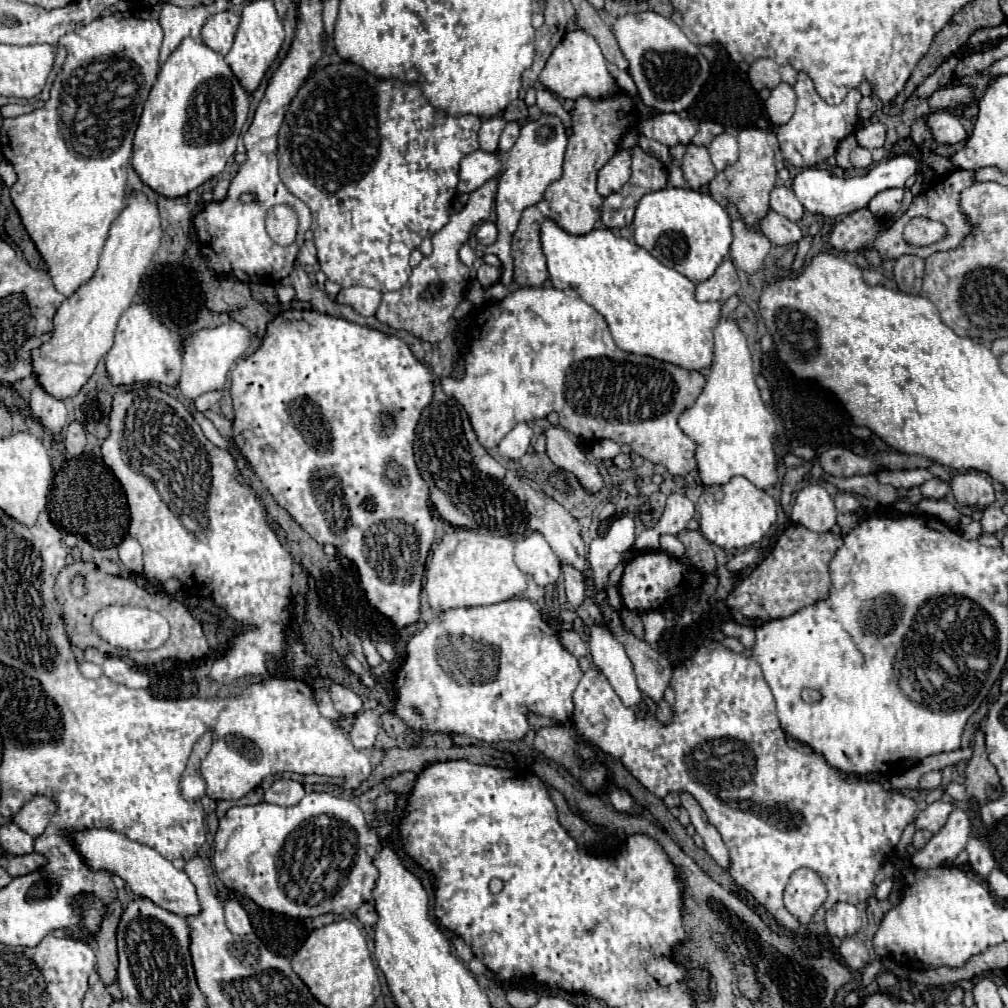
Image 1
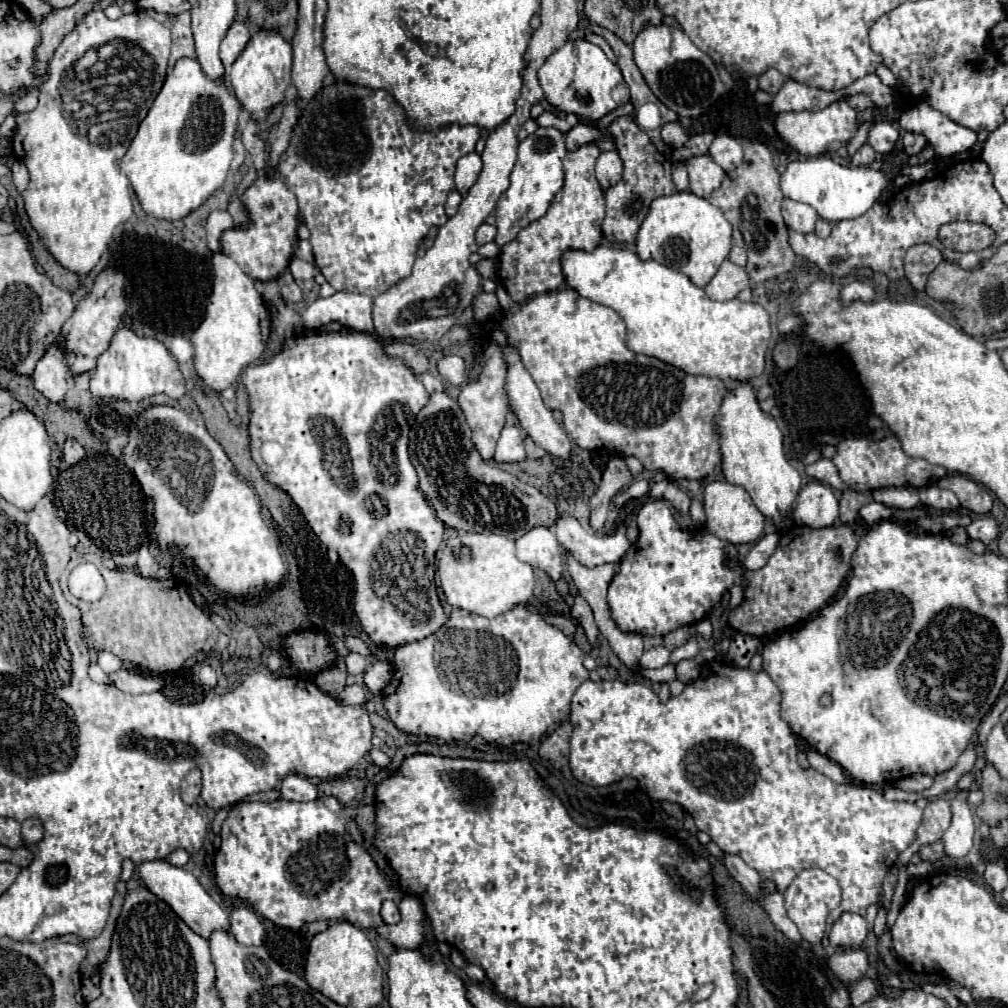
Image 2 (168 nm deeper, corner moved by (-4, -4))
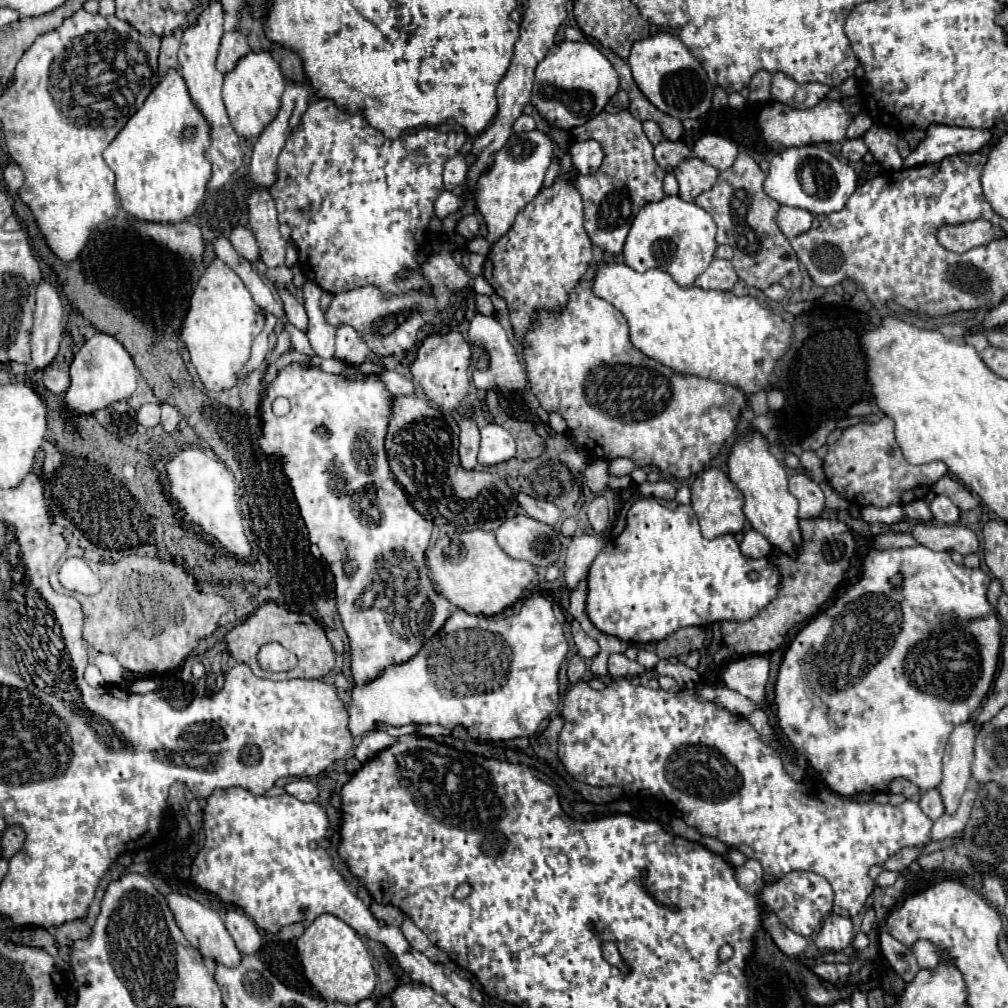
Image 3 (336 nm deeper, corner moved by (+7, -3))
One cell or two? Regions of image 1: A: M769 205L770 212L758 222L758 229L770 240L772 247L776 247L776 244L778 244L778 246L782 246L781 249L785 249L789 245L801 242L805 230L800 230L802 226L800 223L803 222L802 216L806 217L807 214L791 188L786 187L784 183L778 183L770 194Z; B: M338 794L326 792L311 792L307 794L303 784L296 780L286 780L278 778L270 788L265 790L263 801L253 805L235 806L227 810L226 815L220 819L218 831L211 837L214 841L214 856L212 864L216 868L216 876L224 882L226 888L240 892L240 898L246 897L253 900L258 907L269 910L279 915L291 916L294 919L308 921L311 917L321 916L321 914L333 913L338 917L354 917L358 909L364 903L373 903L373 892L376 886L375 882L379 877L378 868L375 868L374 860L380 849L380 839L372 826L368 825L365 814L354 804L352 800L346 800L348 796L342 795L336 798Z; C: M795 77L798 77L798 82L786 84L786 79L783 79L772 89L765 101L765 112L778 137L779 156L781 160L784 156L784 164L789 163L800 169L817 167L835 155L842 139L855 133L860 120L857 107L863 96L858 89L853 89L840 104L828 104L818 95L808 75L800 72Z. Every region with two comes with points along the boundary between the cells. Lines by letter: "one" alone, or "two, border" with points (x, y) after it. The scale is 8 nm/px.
A: two, border (770, 209), (785, 216), (799, 223)
B: two, border (306, 795), (294, 805), (289, 806), (263, 801)
C: two, border (793, 84), (792, 87), (796, 97), (793, 113), (784, 123), (774, 128)

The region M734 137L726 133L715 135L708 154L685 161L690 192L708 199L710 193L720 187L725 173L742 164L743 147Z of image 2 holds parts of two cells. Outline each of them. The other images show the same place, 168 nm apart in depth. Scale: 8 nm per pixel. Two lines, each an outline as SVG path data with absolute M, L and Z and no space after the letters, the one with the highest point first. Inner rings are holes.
M721 133L715 135L708 154L714 159L714 162L725 170L725 173L731 172L742 164L744 151L742 144L729 134Z
M709 154L693 156L685 163L689 176L689 191L708 199L710 193L720 187L725 170L722 170Z

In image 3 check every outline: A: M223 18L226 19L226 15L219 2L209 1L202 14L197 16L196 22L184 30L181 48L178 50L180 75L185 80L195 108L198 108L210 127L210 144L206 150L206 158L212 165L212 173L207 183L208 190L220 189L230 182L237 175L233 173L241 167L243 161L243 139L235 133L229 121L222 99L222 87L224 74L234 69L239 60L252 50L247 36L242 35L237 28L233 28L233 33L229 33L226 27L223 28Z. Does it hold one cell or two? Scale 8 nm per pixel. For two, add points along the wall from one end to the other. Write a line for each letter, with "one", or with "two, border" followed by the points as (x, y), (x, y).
A: two, border (225, 29), (220, 38), (215, 60), (216, 67), (224, 73)

